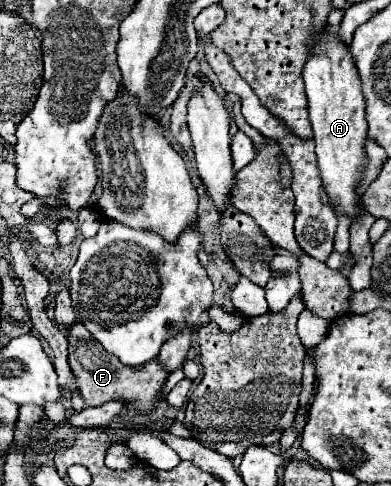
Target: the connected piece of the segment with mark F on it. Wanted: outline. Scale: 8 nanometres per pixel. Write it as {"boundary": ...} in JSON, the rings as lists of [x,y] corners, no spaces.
{"boundary":[[[80,322],[68,328],[68,352],[70,352],[68,356],[70,368],[76,374],[80,384],[78,388],[90,406],[102,406],[108,400],[128,400],[134,410],[140,410],[140,412],[152,410],[154,402],[160,396],[162,384],[168,378],[168,372],[156,360],[142,364],[138,368],[128,368],[120,364],[116,356],[104,352],[102,344]]]}

